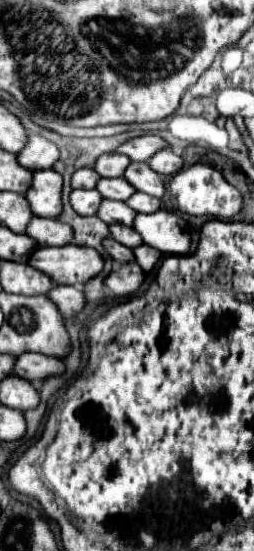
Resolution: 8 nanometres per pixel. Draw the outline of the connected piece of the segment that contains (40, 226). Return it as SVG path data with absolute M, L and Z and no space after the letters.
M34 217L26 231L30 237L38 241L42 247L64 247L74 241L74 229L68 223L62 223L58 219L42 219Z

